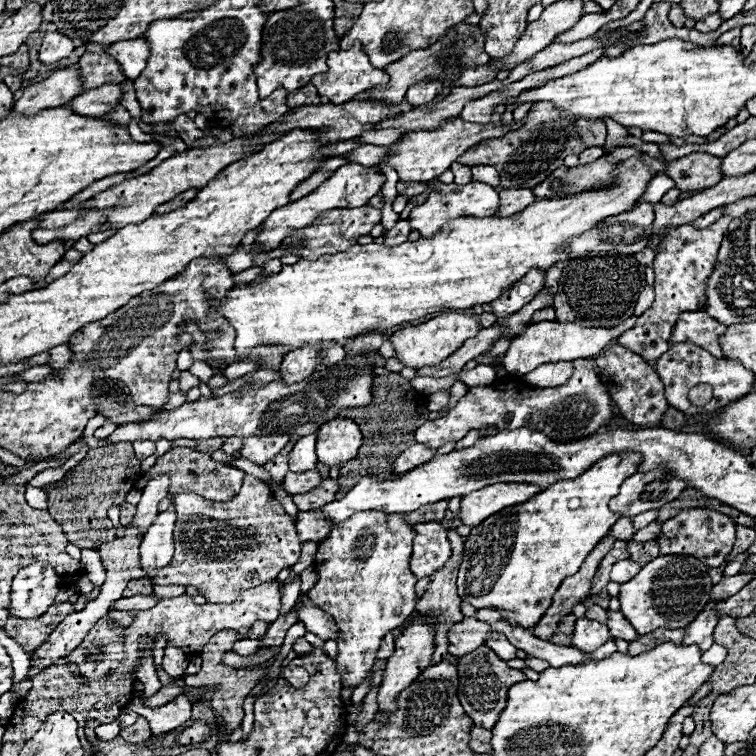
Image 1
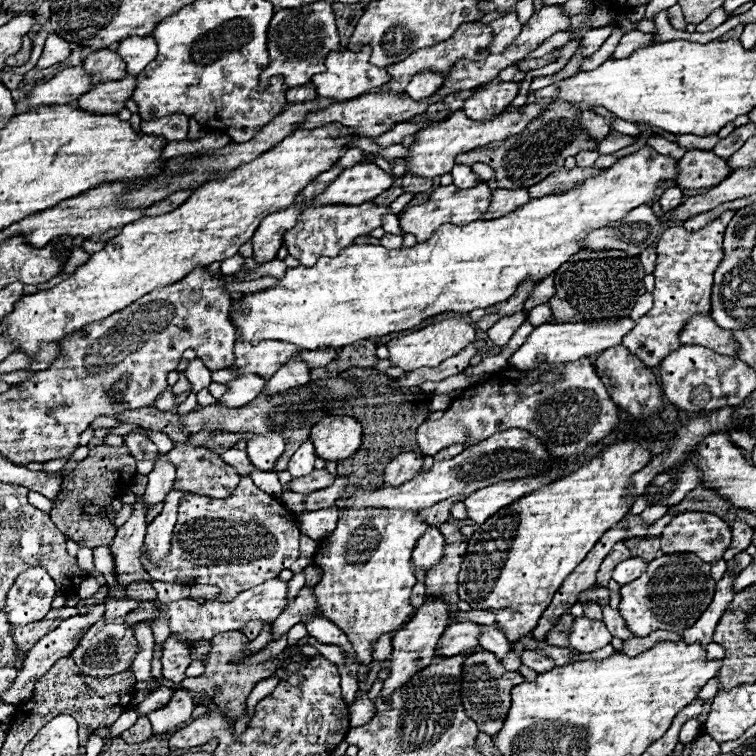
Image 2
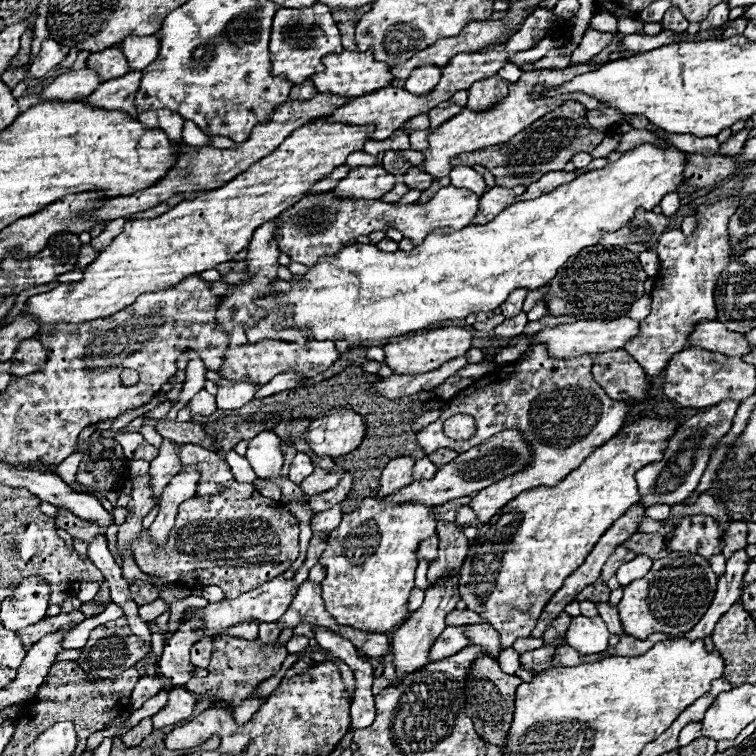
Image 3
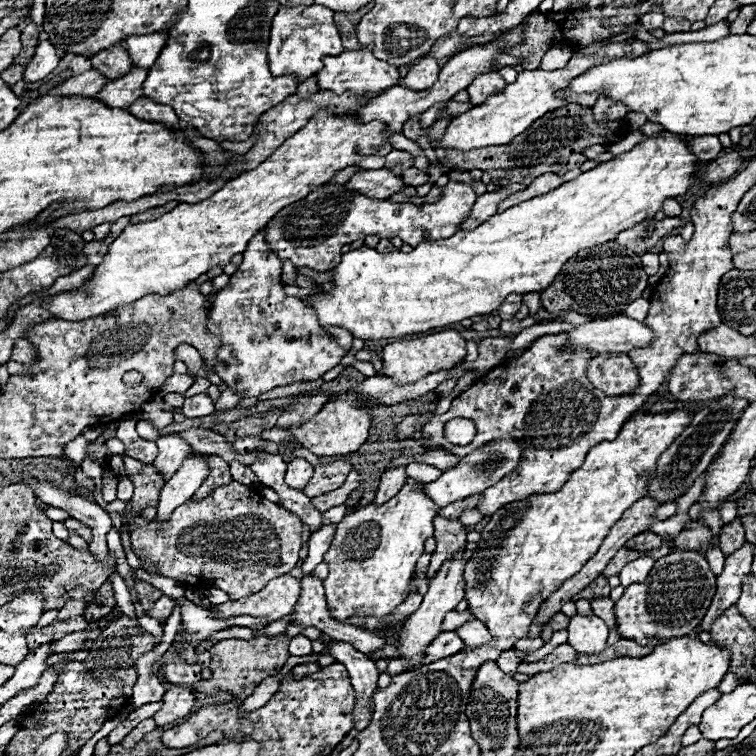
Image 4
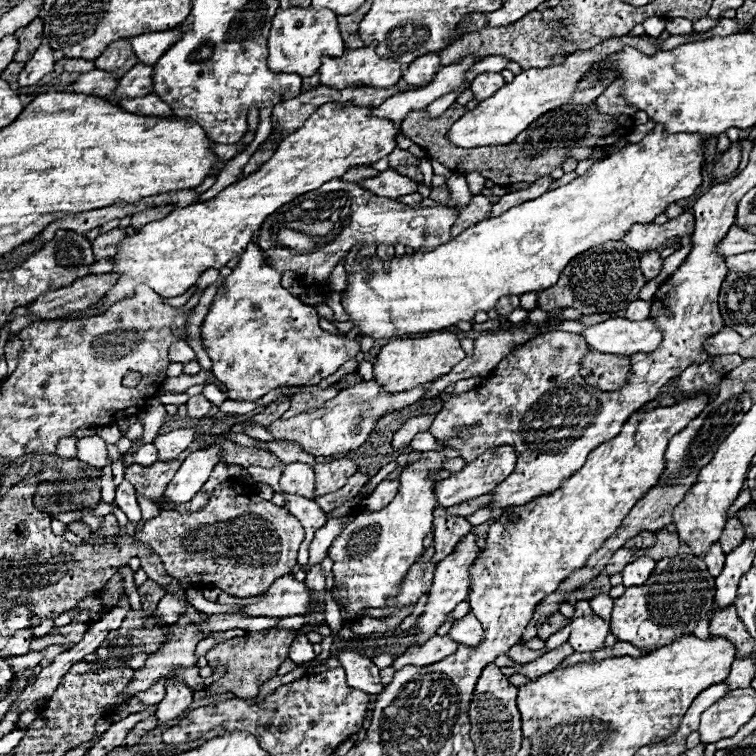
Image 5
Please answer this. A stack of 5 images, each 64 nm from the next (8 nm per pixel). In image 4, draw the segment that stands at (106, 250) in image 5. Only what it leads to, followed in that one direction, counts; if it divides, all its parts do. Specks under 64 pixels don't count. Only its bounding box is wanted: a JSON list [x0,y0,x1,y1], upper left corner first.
[84,236,114,264]

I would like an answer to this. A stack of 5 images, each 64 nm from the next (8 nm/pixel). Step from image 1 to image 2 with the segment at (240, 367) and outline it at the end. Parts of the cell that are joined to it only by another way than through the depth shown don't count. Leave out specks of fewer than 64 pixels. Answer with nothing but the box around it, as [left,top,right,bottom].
[211,368,238,384]

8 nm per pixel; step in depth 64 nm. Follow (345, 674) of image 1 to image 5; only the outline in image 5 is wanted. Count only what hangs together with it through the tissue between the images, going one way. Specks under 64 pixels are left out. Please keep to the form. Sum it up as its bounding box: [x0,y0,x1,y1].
[328,450,446,622]

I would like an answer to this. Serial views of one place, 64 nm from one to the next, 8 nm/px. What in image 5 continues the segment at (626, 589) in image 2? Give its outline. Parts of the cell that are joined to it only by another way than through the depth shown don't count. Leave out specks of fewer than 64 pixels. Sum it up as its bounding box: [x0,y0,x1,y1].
[610,554,714,652]

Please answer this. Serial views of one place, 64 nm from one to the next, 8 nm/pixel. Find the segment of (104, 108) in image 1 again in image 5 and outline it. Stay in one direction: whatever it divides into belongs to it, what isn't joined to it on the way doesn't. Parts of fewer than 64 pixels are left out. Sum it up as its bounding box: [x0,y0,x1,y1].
[114,62,152,98]

